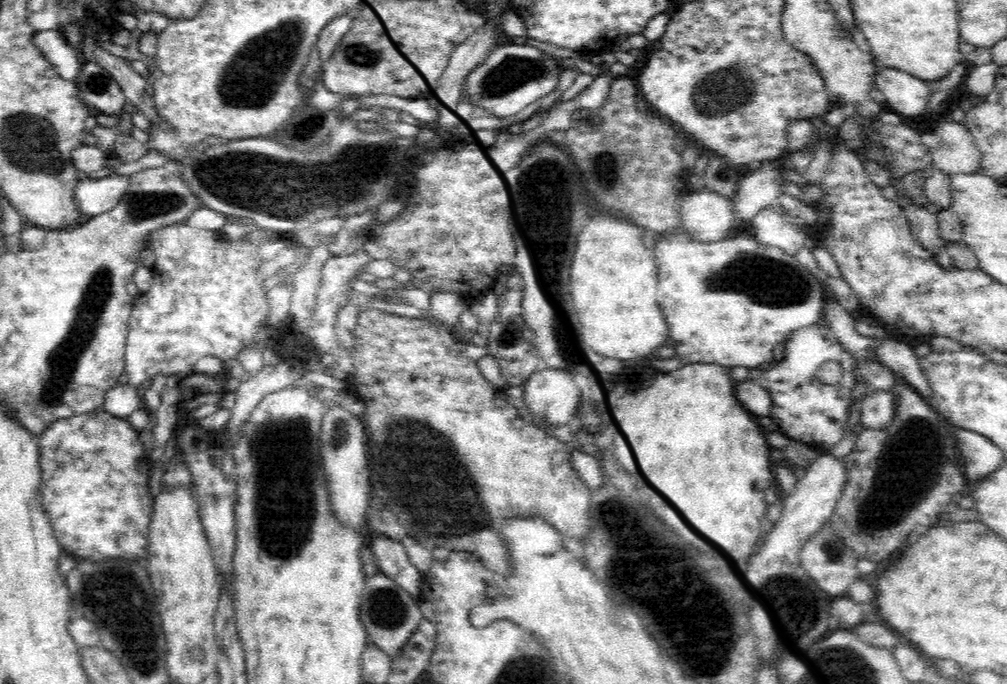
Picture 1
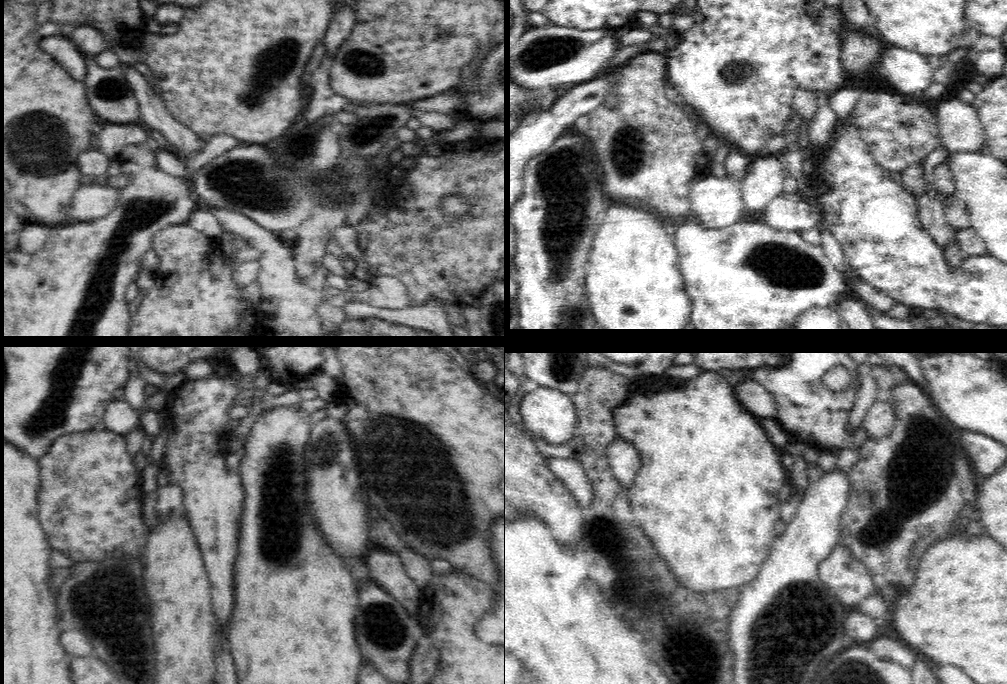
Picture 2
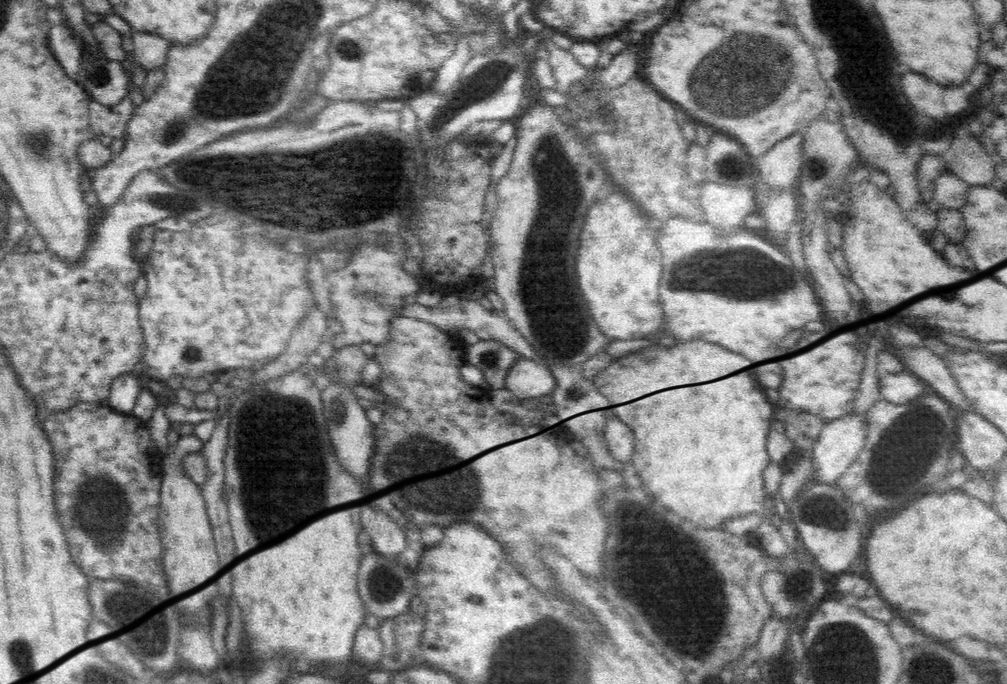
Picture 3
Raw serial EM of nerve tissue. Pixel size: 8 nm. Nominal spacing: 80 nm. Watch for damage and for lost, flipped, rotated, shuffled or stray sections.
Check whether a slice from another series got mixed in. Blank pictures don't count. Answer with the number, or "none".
none

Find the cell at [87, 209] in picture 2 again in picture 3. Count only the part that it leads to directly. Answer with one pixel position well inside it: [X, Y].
[272, 4]

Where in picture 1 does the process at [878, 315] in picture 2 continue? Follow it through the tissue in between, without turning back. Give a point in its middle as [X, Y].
[897, 355]

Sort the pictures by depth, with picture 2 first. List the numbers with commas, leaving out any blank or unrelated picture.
2, 1, 3

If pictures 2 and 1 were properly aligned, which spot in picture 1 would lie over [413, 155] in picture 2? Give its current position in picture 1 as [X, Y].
[416, 153]

